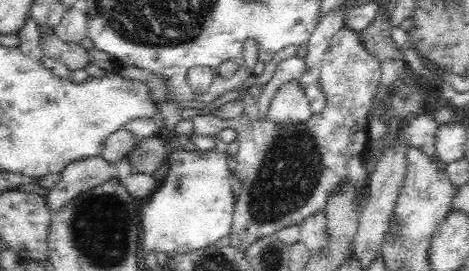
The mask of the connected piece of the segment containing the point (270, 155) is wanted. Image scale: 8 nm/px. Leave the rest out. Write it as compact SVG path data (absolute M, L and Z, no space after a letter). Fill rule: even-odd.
M344 27L330 40L328 51L324 54L317 73L320 88L326 93L328 100L320 114L313 115L303 124L280 126L249 108L245 109L243 115L251 116L253 122L241 117L219 121L208 112L191 119L193 133L196 135L216 135L226 127L231 127L237 133L239 148L235 155L235 173L241 183L241 190L235 203L229 247L244 255L256 241L266 239L284 227L300 225L318 211L325 211L328 201L344 184L350 186L353 199L357 199L360 202L357 205L363 207L370 176L364 168L365 153L371 141L368 136L368 119L372 99L381 81L381 61L362 47L357 31Z

